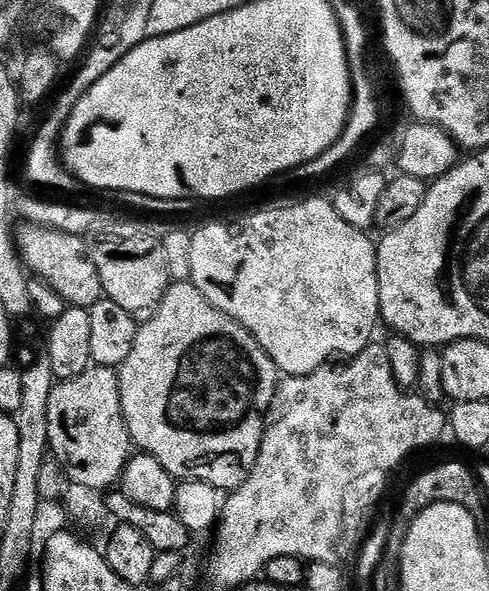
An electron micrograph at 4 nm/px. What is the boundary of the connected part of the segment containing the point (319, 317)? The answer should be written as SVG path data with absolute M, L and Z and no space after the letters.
M312 196L309 200L300 200L297 204L284 204L281 208L264 208L261 212L252 212L241 220L232 220L229 224L204 224L200 229L192 232L190 242L190 274L191 284L200 291L222 314L234 318L245 328L249 334L270 354L270 358L276 363L285 377L309 376L314 370L325 367L329 362L337 358L351 358L362 349L373 343L376 332L376 324L380 319L380 291L378 290L378 274L376 273L376 249L377 245L371 240L368 232L358 230L350 226L350 222L342 219L338 214L335 203L331 199L319 200Z

